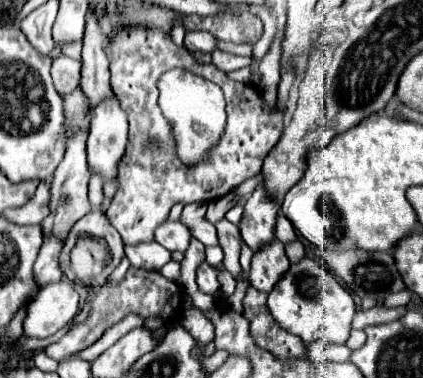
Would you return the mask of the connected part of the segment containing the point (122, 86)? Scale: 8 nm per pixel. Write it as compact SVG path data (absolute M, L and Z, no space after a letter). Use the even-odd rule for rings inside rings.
M118 26L116 32L110 36L108 42L108 54L110 54L110 74L112 74L112 92L122 102L122 110L128 114L128 146L118 162L118 190L110 202L110 208L106 212L110 224L120 232L124 244L140 244L154 240L154 230L168 220L168 214L174 204L188 200L190 202L210 202L216 198L222 198L224 194L232 192L238 184L242 184L246 178L258 174L262 168L262 160L266 158L266 152L278 142L278 136L284 128L284 114L274 108L274 112L264 112L262 108L262 96L252 84L232 82L226 72L214 68L214 64L198 64L196 58L186 50L176 46L170 36L166 36L160 28L154 26ZM170 68L184 68L190 70L206 80L212 80L224 90L226 98L226 132L222 134L222 140L218 142L218 148L214 148L214 156L206 164L198 164L198 168L186 168L182 160L178 160L178 154L174 152L174 136L170 136L170 124L166 124L166 118L162 116L158 108L158 78L170 70Z

